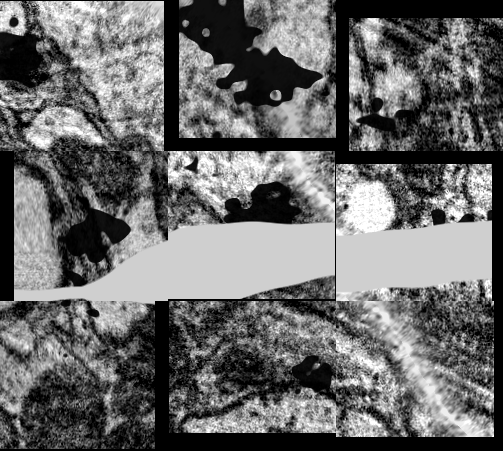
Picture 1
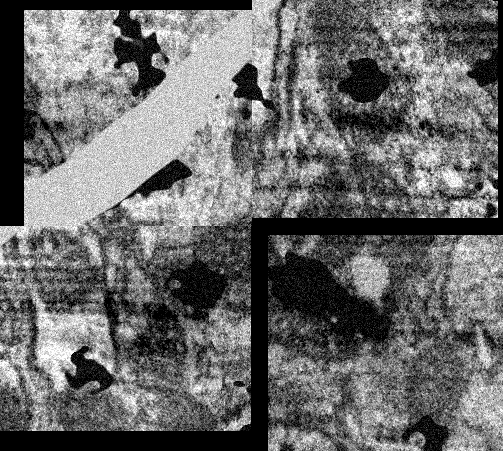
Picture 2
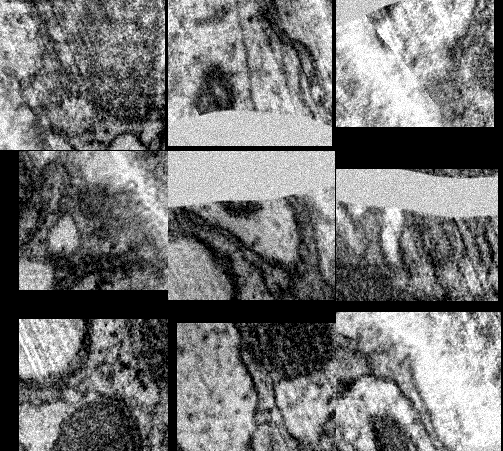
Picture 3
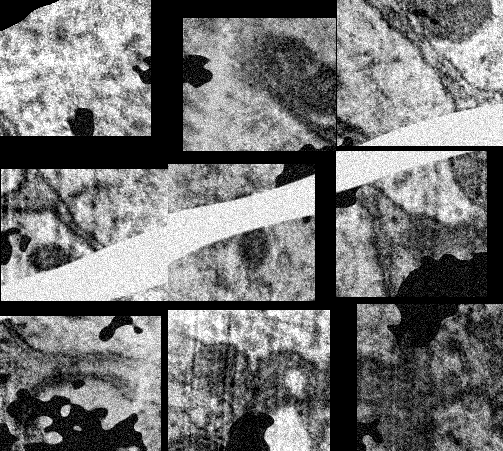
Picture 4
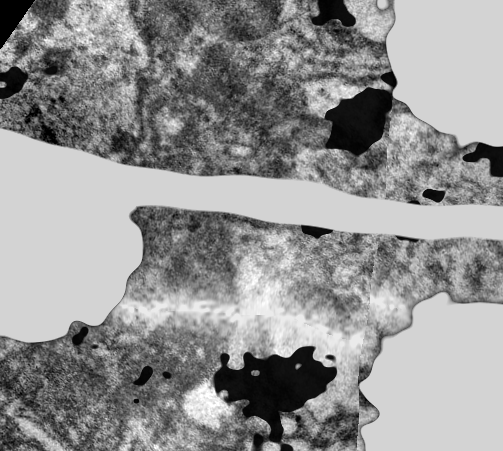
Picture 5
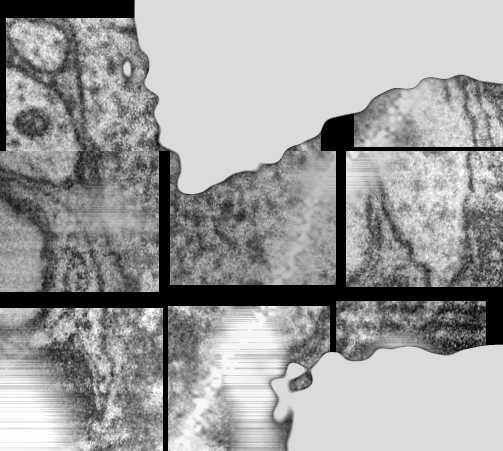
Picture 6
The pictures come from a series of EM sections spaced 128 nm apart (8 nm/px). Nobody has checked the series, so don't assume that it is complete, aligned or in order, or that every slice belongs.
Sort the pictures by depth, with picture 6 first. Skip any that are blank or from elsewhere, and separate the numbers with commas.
6, 4, 3, 5, 1, 2

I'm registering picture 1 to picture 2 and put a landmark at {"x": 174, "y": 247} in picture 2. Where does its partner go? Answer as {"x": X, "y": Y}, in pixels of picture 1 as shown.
{"x": 216, "y": 168}

